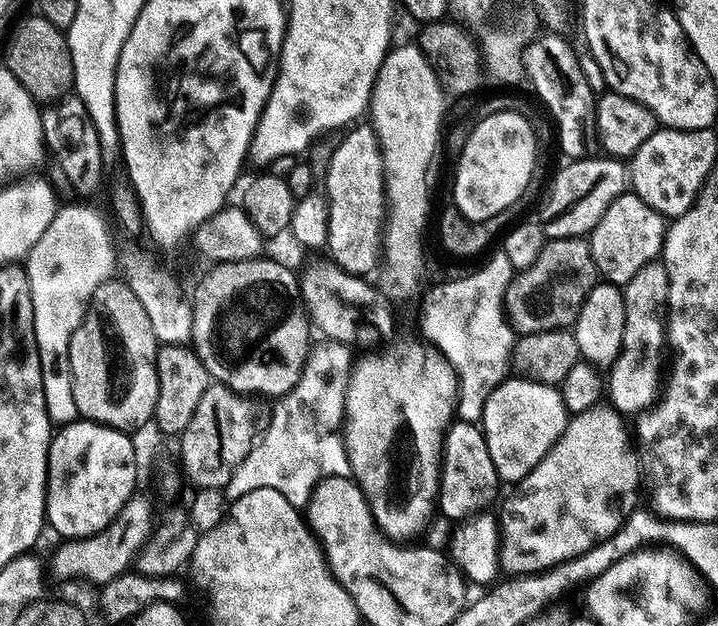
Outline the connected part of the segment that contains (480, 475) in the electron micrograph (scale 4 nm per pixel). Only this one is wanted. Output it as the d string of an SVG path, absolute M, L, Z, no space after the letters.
M472 422L449 424L440 458L439 515L441 512L455 522L467 521L473 514L489 507L488 503L495 498L500 487L502 481L494 470L494 462L490 462L490 450L483 431Z

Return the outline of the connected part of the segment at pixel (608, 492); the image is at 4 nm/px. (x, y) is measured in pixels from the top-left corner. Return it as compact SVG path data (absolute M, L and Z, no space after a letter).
M604 402L585 412L575 413L569 419L563 438L534 470L530 470L530 474L526 474L526 478L518 481L516 493L498 514L500 564L505 573L515 576L542 572L582 555L622 527L624 519L637 507L636 495L642 492L640 458L630 439L629 429L628 432L624 429L624 420L621 413Z

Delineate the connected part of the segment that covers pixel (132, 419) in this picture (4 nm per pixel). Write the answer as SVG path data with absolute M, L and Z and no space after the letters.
M119 278L102 282L102 286L94 290L86 314L70 338L70 374L74 382L74 402L78 402L80 416L129 434L136 434L147 420L149 423L156 415L158 402L157 347L149 315L134 294L131 283L123 284Z

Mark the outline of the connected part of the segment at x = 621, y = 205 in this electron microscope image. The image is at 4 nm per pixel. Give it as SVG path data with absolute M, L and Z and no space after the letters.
M625 190L610 202L610 210L602 214L591 230L590 243L597 273L609 284L628 284L642 266L653 263L663 253L665 233L665 217L646 206L635 192Z

